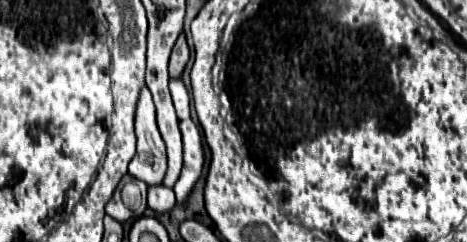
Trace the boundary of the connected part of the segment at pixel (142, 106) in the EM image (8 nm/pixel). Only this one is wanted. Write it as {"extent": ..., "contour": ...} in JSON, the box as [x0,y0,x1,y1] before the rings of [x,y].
{"extent":[128,86,166,186],"contour":[[[146,86],[140,90],[134,128],[136,128],[138,146],[136,146],[136,156],[128,166],[128,174],[134,176],[136,180],[146,182],[148,186],[160,184],[166,172],[166,148],[156,126],[152,94],[148,92]]]}

